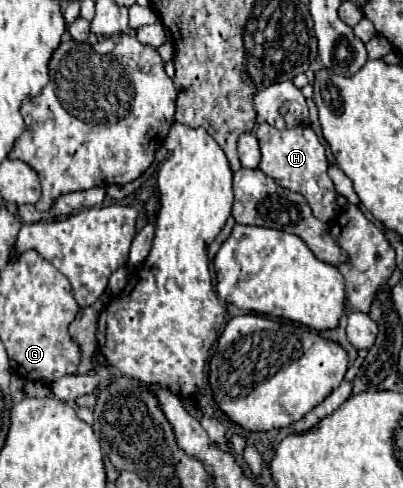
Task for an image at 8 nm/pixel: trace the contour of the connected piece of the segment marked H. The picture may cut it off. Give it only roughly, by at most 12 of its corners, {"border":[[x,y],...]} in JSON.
{"border":[[259,124],[259,170],[335,216],[325,148],[309,126]]}

